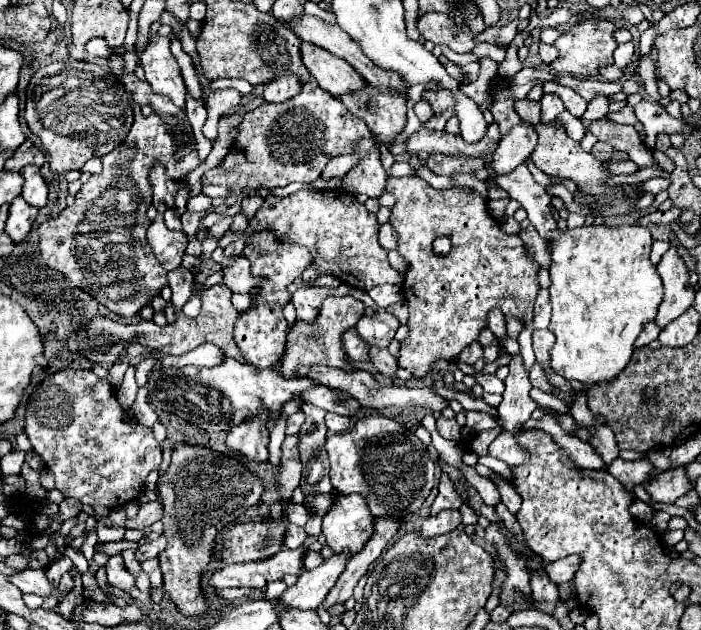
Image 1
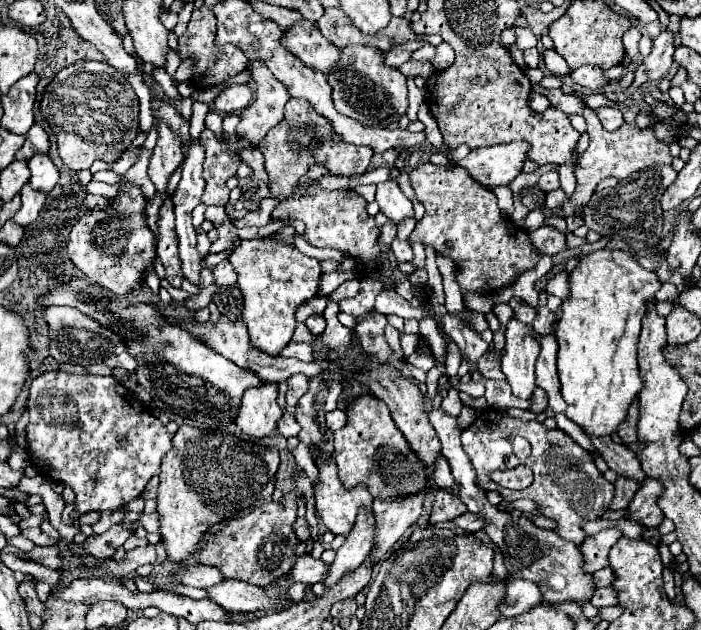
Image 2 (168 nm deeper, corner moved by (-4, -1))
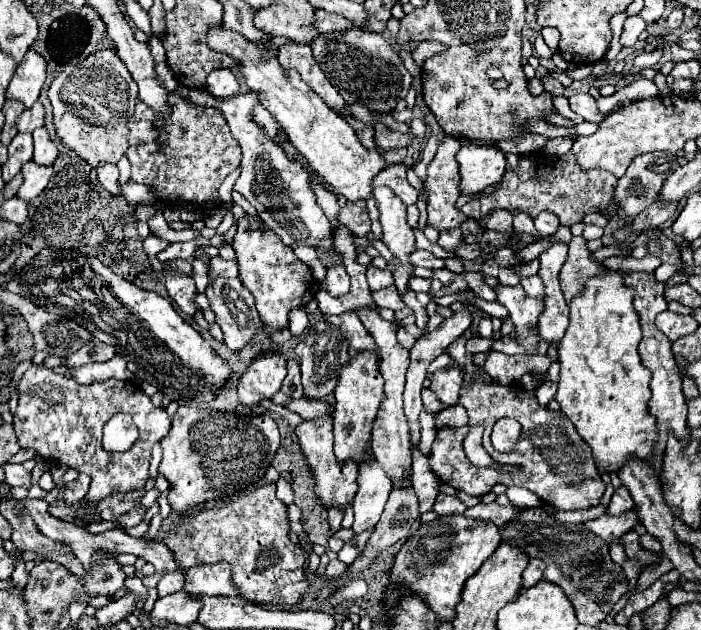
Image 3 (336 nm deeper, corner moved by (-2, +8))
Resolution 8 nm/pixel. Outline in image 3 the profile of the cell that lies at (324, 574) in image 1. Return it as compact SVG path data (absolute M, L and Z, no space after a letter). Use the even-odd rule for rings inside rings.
M378 463L372 465L360 465L360 475L358 475L358 493L352 501L352 509L354 509L354 523L352 523L352 531L358 537L360 533L374 529L382 509L388 501L392 483L390 479L384 475L382 467Z

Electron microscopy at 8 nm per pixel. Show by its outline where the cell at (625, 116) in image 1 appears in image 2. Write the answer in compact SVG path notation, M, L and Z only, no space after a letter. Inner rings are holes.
M604 106L604 108L598 108L596 110L596 116L600 118L600 122L602 122L602 126L606 128L606 130L616 130L616 128L620 128L622 124L624 124L624 118L622 118L622 112L620 110L616 110L616 108L610 108L610 106Z

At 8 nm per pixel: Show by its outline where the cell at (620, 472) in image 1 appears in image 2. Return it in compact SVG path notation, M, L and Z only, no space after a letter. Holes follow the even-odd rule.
M618 478L616 480L616 494L614 494L614 500L610 502L610 508L612 510L624 510L630 504L630 500L634 498L636 486L638 486L638 482L632 482L632 480L626 480L626 478Z

